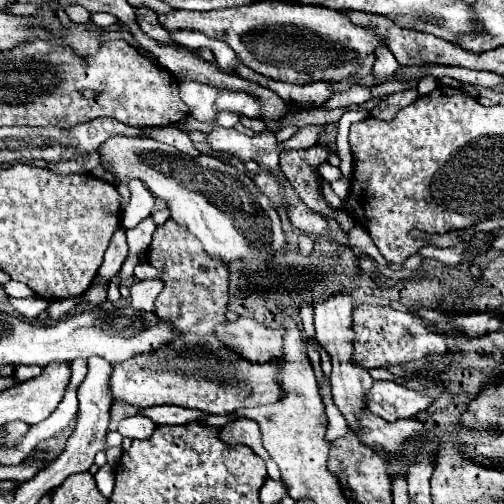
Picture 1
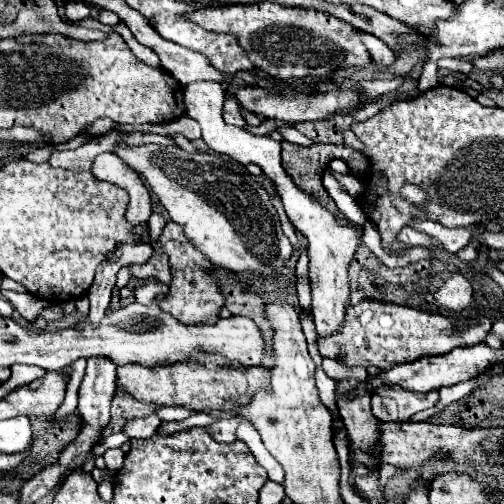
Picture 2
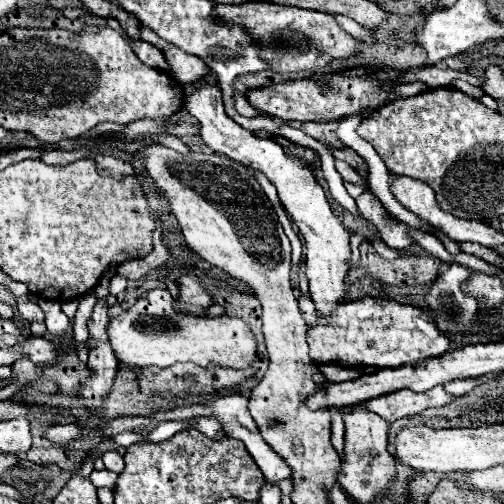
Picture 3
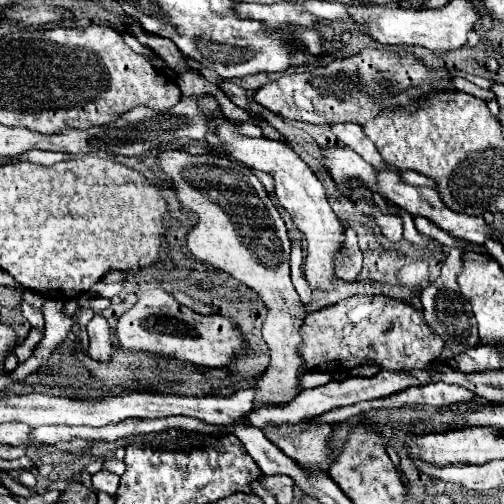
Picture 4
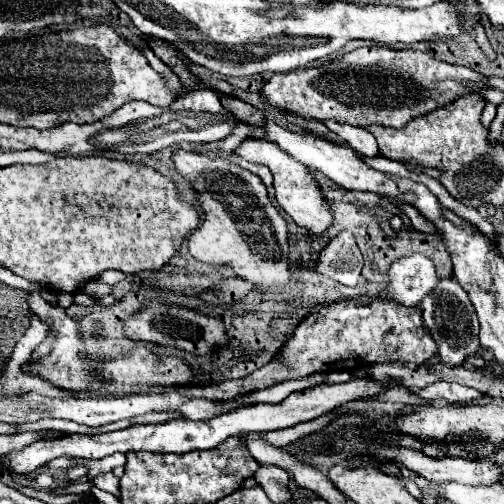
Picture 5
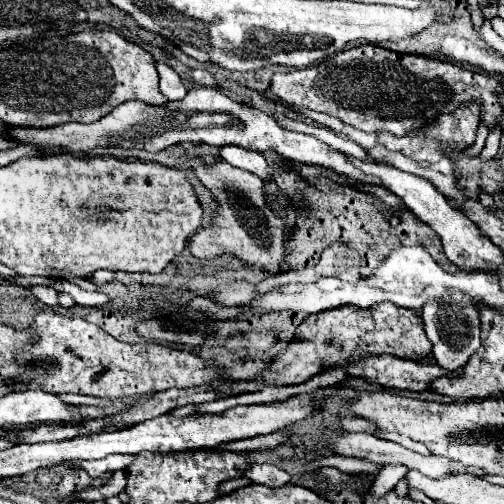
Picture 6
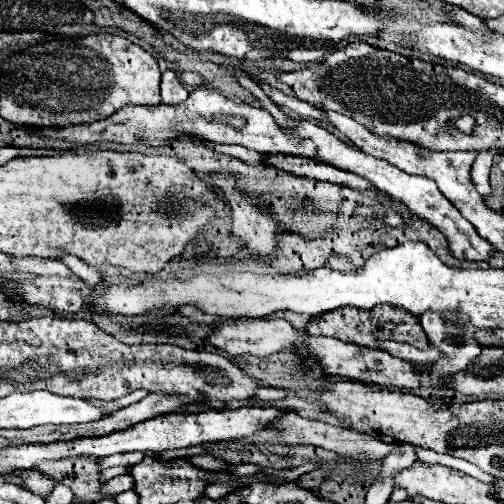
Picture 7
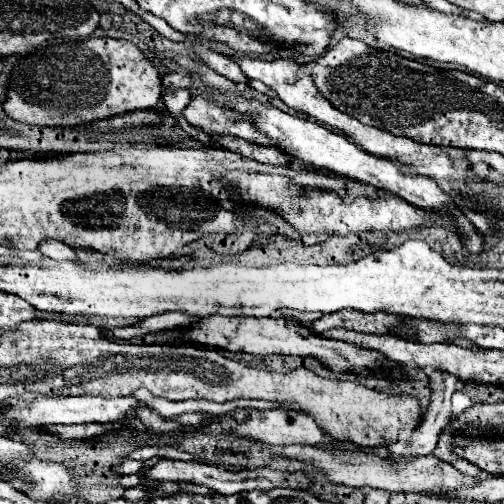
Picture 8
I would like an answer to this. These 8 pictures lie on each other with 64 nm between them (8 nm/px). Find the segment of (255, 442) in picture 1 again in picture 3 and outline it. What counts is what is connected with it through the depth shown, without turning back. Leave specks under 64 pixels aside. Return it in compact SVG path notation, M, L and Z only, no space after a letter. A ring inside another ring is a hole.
M198 416L193 418L189 428L197 429L213 440L220 440L227 437L220 423L211 417Z

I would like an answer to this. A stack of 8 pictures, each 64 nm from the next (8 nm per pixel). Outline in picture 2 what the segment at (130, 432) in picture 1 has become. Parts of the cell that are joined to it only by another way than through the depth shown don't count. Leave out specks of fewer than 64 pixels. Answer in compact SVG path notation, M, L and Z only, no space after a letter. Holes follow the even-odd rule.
M150 414L146 418L134 418L126 422L122 432L126 432L130 438L150 438L160 426L160 422L162 420L158 418L158 414Z

